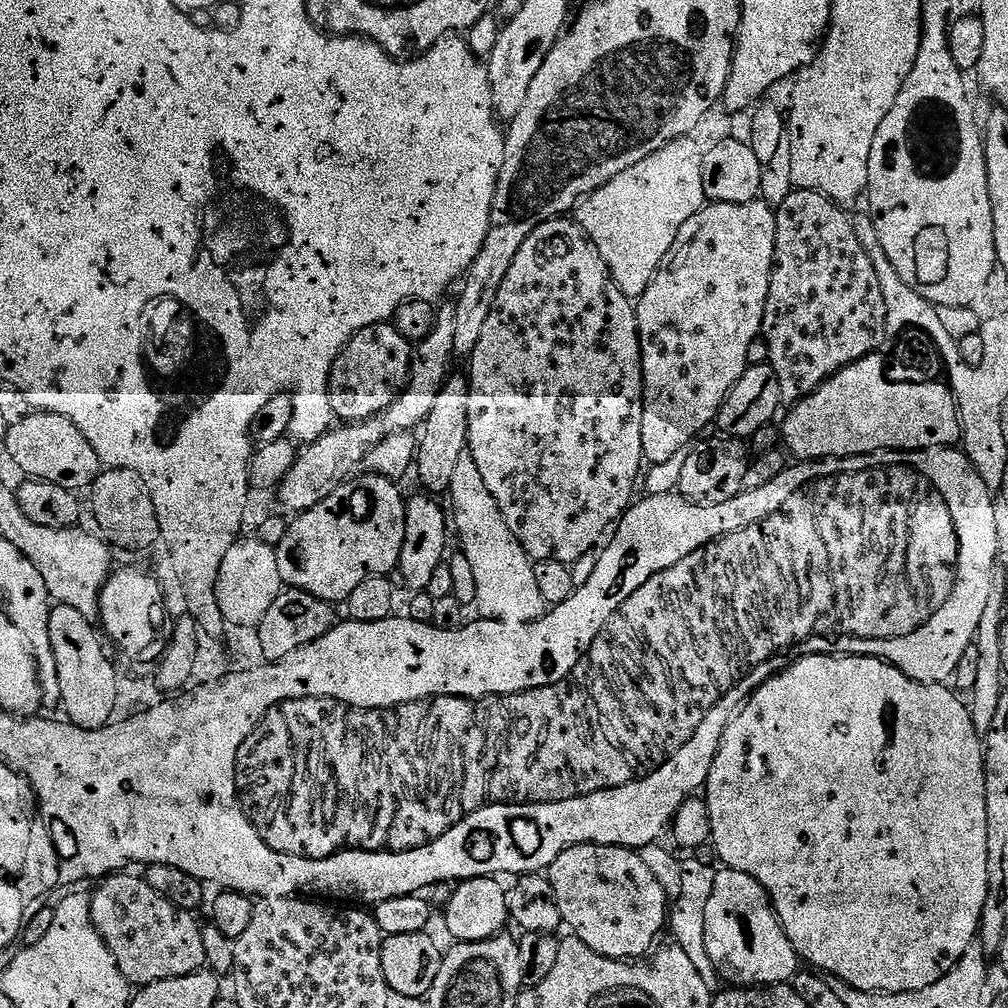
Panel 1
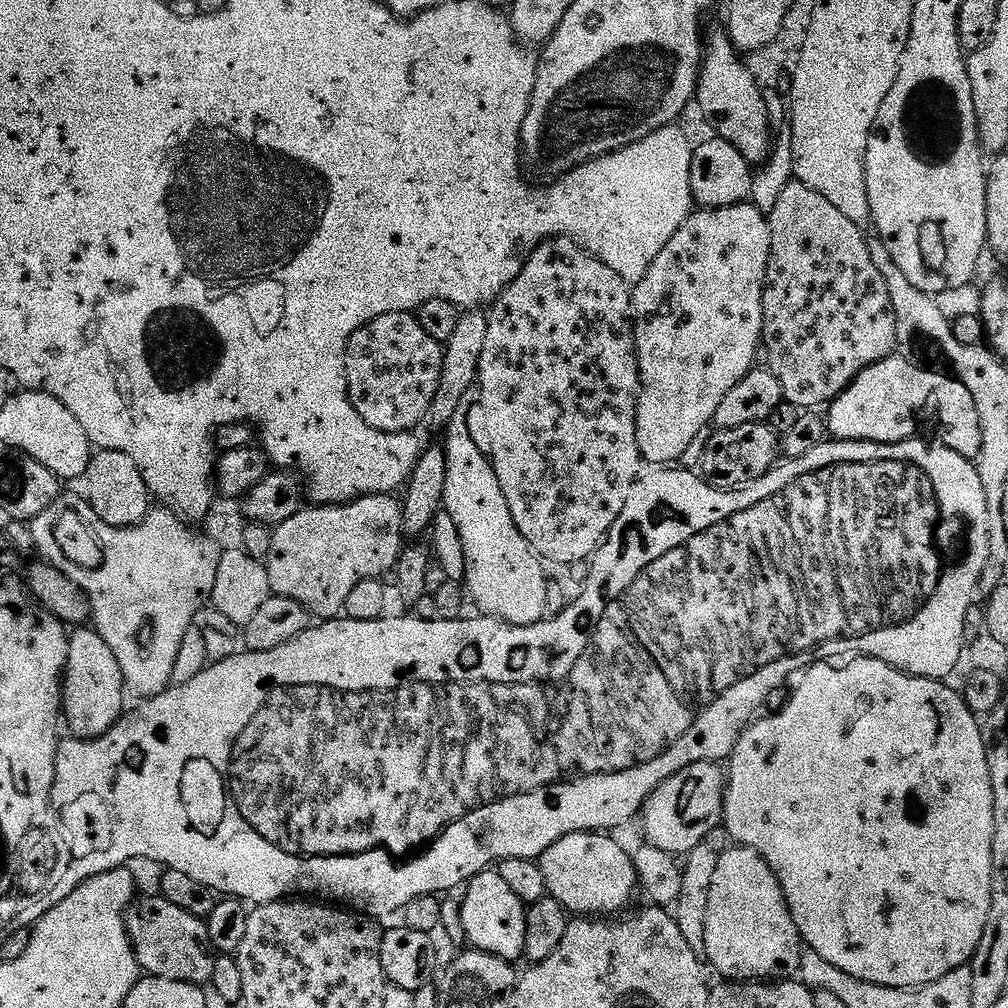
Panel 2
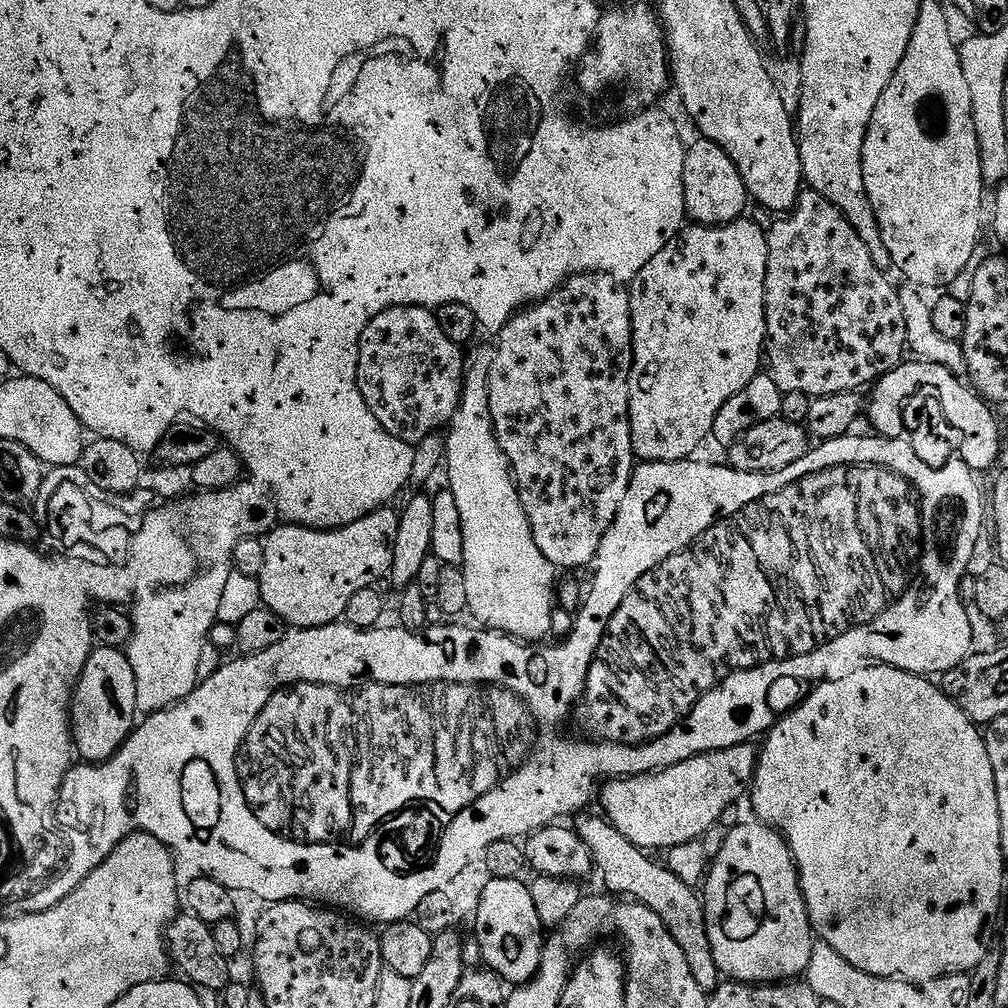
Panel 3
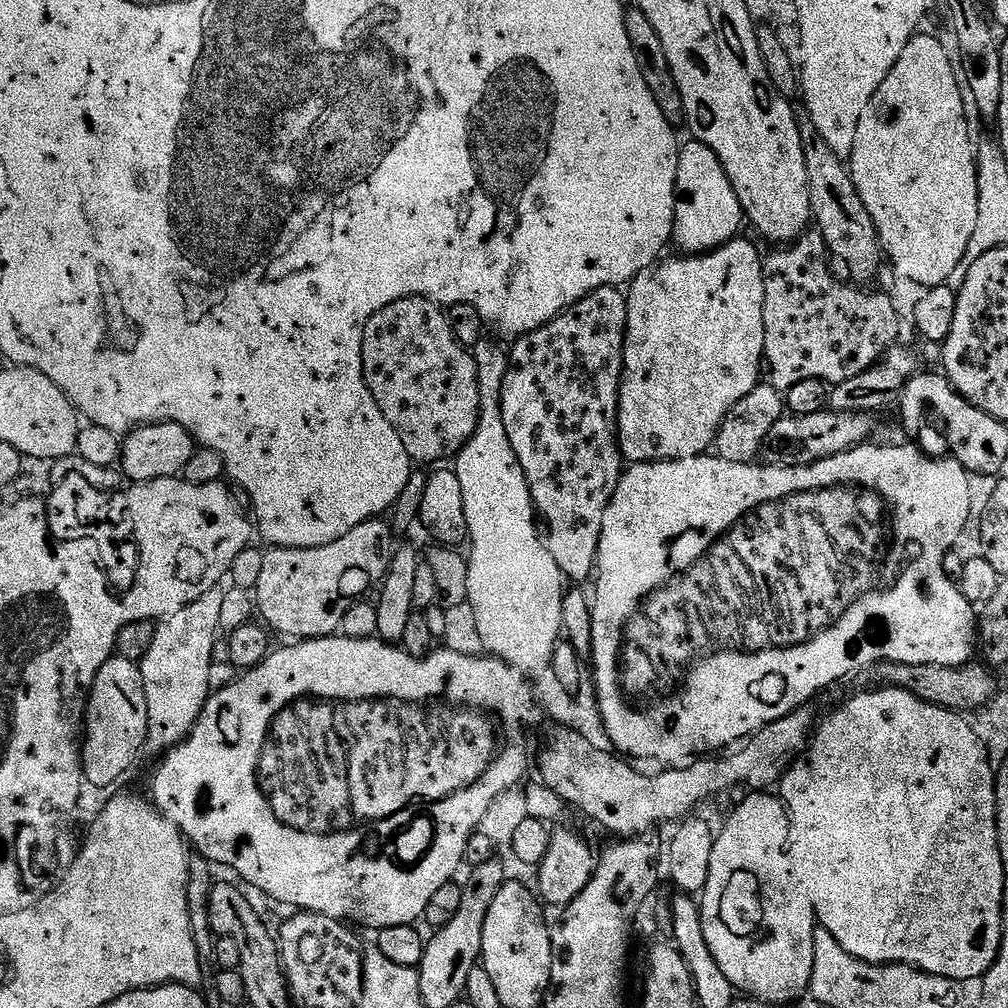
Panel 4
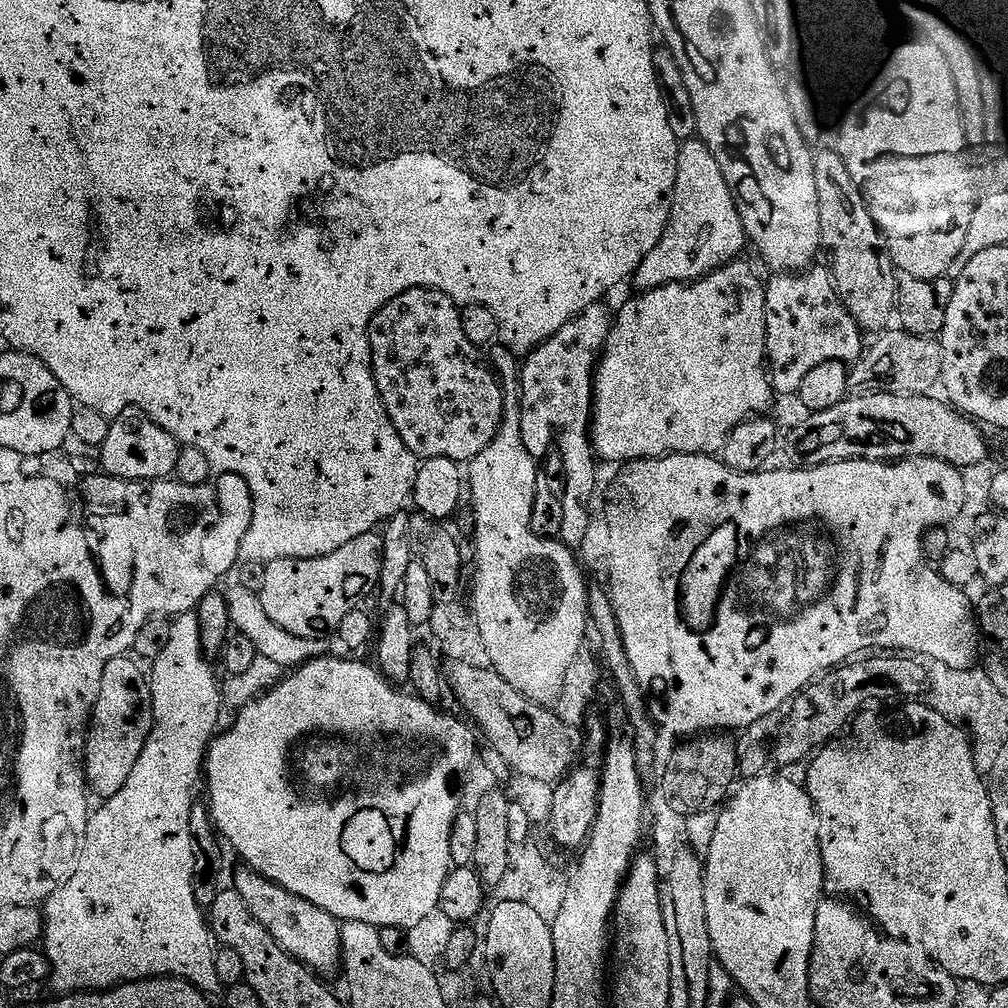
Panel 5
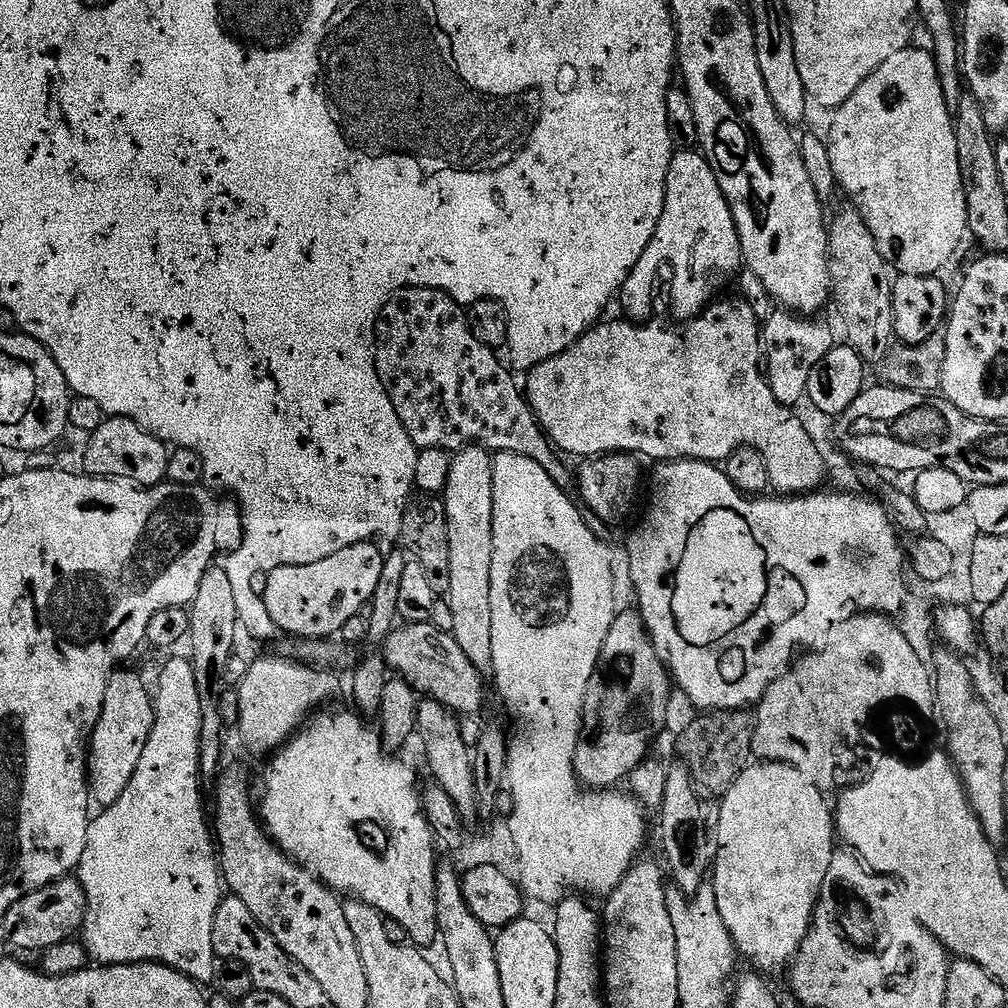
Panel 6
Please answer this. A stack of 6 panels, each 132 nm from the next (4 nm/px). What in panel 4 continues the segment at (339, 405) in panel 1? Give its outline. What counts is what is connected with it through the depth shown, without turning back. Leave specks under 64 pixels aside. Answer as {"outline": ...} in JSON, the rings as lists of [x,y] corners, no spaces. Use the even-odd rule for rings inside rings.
{"outline":[[[411,296],[378,310],[364,327],[362,366],[364,381],[370,394],[374,394],[374,402],[378,402],[378,410],[382,410],[384,420],[398,430],[400,444],[406,446],[406,454],[413,462],[420,466],[439,465],[460,455],[480,421],[478,366],[475,355],[454,338],[441,305],[423,296]]]}

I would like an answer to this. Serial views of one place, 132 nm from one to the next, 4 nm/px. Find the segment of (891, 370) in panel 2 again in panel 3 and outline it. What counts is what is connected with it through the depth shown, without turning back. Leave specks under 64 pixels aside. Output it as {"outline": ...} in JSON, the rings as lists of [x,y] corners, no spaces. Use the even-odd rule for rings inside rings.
{"outline":[[[906,360],[894,371],[880,377],[873,387],[872,400],[870,398],[868,402],[868,416],[870,412],[870,420],[875,427],[873,429],[885,439],[899,439],[902,434],[904,398],[916,388],[924,388],[924,384],[936,384],[936,394],[942,394],[942,402],[946,406],[948,416],[966,434],[964,452],[959,455],[959,459],[973,472],[983,474],[995,464],[1000,454],[1000,426],[993,414],[995,411],[974,388],[942,365]]]}

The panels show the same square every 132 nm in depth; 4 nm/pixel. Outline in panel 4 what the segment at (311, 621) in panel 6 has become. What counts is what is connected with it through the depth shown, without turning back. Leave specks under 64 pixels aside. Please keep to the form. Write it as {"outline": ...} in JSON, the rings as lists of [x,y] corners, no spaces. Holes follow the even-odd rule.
{"outline":[[[377,518],[354,526],[338,542],[317,548],[273,548],[264,552],[262,576],[254,591],[254,604],[261,621],[273,633],[292,636],[293,641],[316,640],[341,631],[344,613],[373,584],[379,585],[392,561],[394,528]]]}

